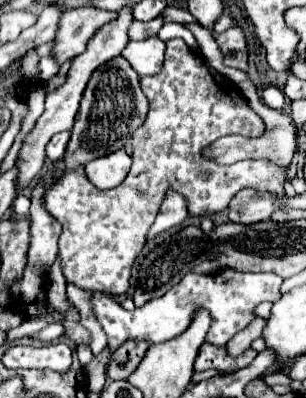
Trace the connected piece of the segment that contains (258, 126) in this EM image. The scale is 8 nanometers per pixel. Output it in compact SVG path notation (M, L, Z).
M171 38L165 42L165 64L163 70L155 76L141 78L141 90L149 100L149 112L145 122L133 132L133 166L121 186L111 190L97 190L87 180L83 168L67 172L61 182L55 182L45 192L45 206L63 224L63 232L59 238L59 256L63 260L63 274L67 282L83 290L99 290L105 294L125 294L129 288L129 274L131 264L141 252L147 232L157 216L161 200L169 188L181 192L187 198L187 208L191 216L213 214L225 210L229 200L243 188L253 188L257 192L274 192L275 196L284 197L283 182L285 172L273 168L265 160L243 160L233 166L219 166L213 160L201 158L201 150L227 134L241 134L241 136L261 136L265 130L263 120L249 108L247 100L241 96L235 84L225 88L223 76L217 74L201 54L189 52L187 44L181 38Z

